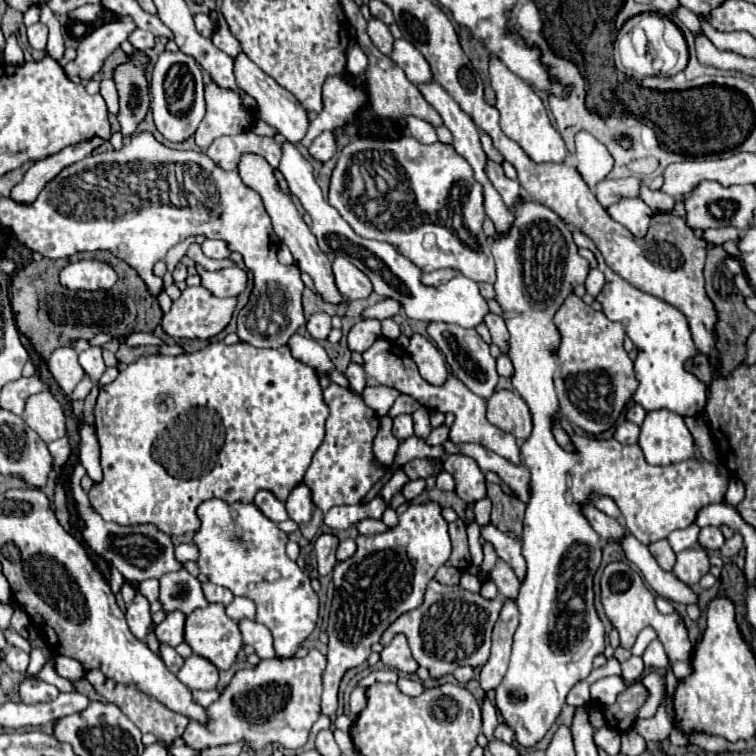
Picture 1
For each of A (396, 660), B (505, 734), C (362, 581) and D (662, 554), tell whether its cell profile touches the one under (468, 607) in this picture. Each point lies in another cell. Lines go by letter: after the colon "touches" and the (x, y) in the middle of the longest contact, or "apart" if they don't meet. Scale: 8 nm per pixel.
A: touches (408, 645)
B: apart
C: touches (408, 610)
D: apart

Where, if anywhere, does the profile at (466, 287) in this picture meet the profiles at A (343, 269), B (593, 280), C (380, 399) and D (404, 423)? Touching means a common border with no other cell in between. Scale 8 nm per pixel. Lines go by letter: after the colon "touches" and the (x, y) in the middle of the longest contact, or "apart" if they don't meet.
A: touches (345, 258)
B: apart
C: apart
D: apart

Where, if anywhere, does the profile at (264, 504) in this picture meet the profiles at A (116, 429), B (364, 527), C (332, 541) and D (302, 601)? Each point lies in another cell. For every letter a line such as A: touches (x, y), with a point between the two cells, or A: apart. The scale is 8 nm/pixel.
A: touches (271, 492)
B: apart
C: apart
D: touches (263, 513)

